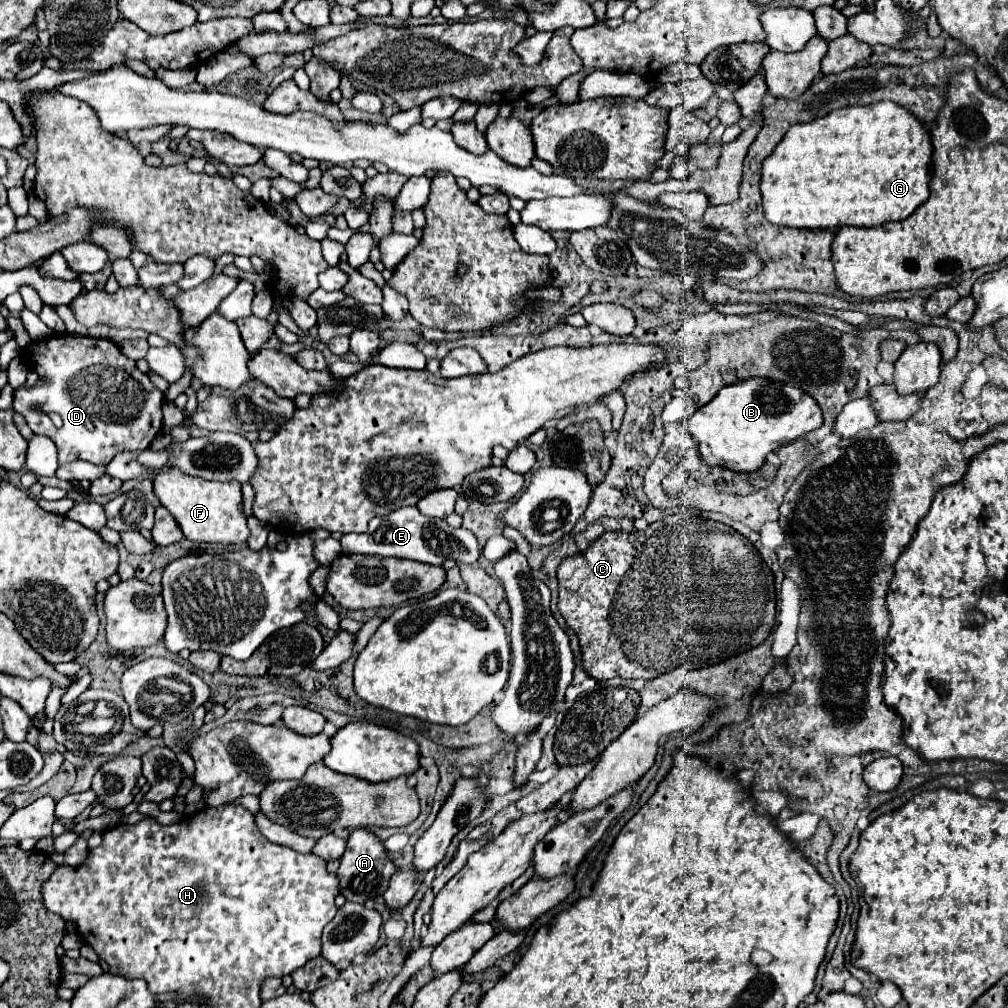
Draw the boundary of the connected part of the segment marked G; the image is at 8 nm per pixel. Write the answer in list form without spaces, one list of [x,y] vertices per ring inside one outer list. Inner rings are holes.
[[[893,101],[831,111],[817,121],[789,129],[775,151],[763,161],[761,193],[765,217],[781,227],[813,231],[845,225],[879,227],[889,221],[901,221],[929,199],[931,153],[931,135],[925,125]]]

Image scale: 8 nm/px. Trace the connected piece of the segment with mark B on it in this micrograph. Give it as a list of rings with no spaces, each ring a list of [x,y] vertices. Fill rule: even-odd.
[[[747,379],[721,389],[705,407],[689,419],[689,431],[707,467],[723,467],[737,473],[757,471],[771,451],[821,427],[821,409],[813,397],[797,387],[769,379]]]

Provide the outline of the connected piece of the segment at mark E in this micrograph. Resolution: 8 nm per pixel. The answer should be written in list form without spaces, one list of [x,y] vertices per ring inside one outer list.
[[[403,507],[395,509],[389,515],[373,517],[369,521],[367,533],[349,533],[341,539],[343,553],[349,555],[381,555],[381,557],[399,557],[399,559],[413,559],[431,565],[443,565],[447,559],[457,563],[477,563],[481,551],[477,537],[463,527],[451,527],[445,519],[427,517],[419,513],[417,507]]]

